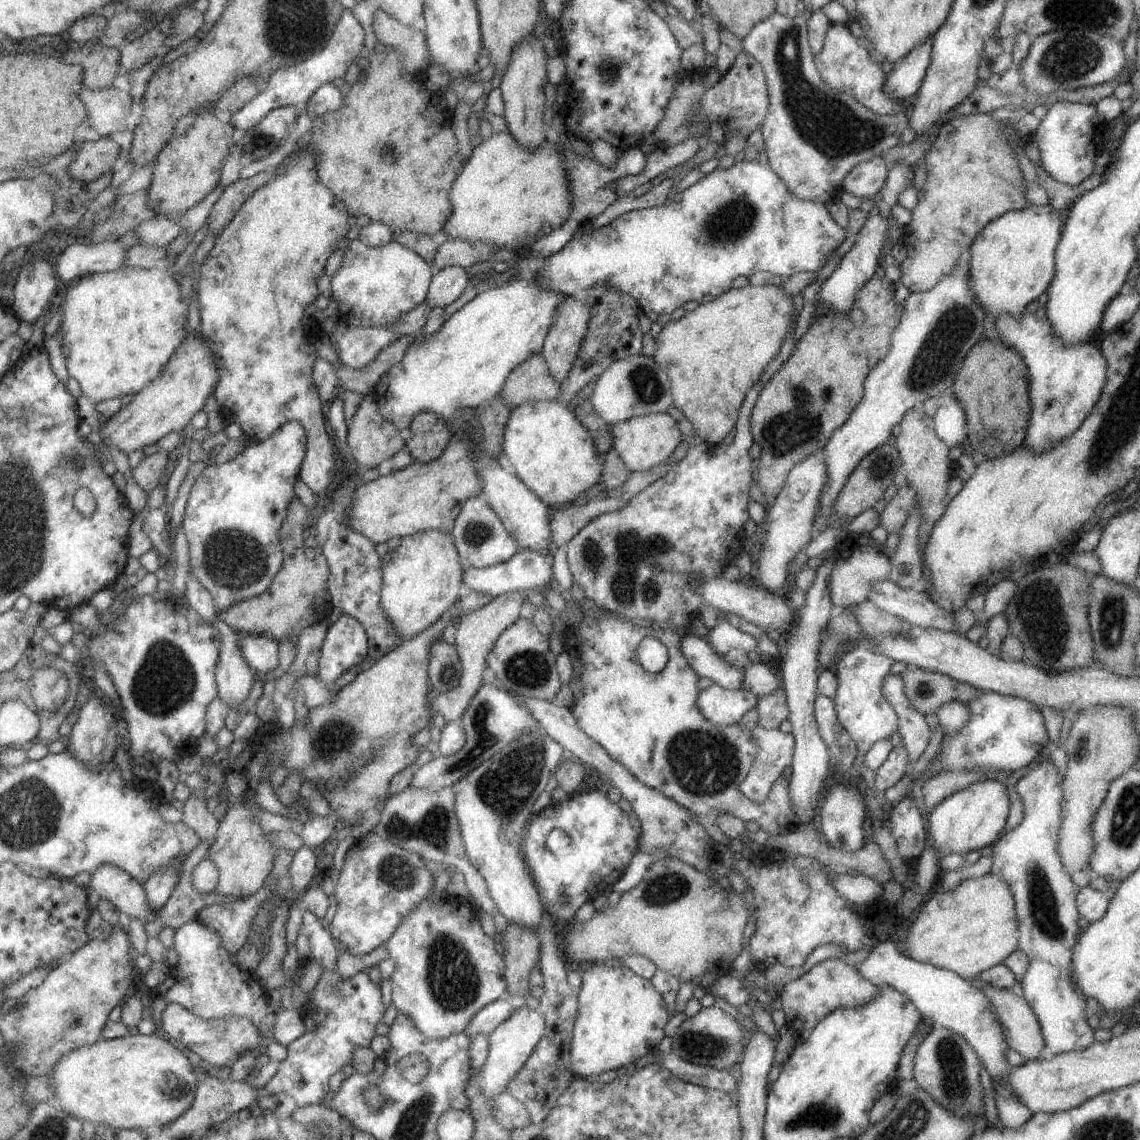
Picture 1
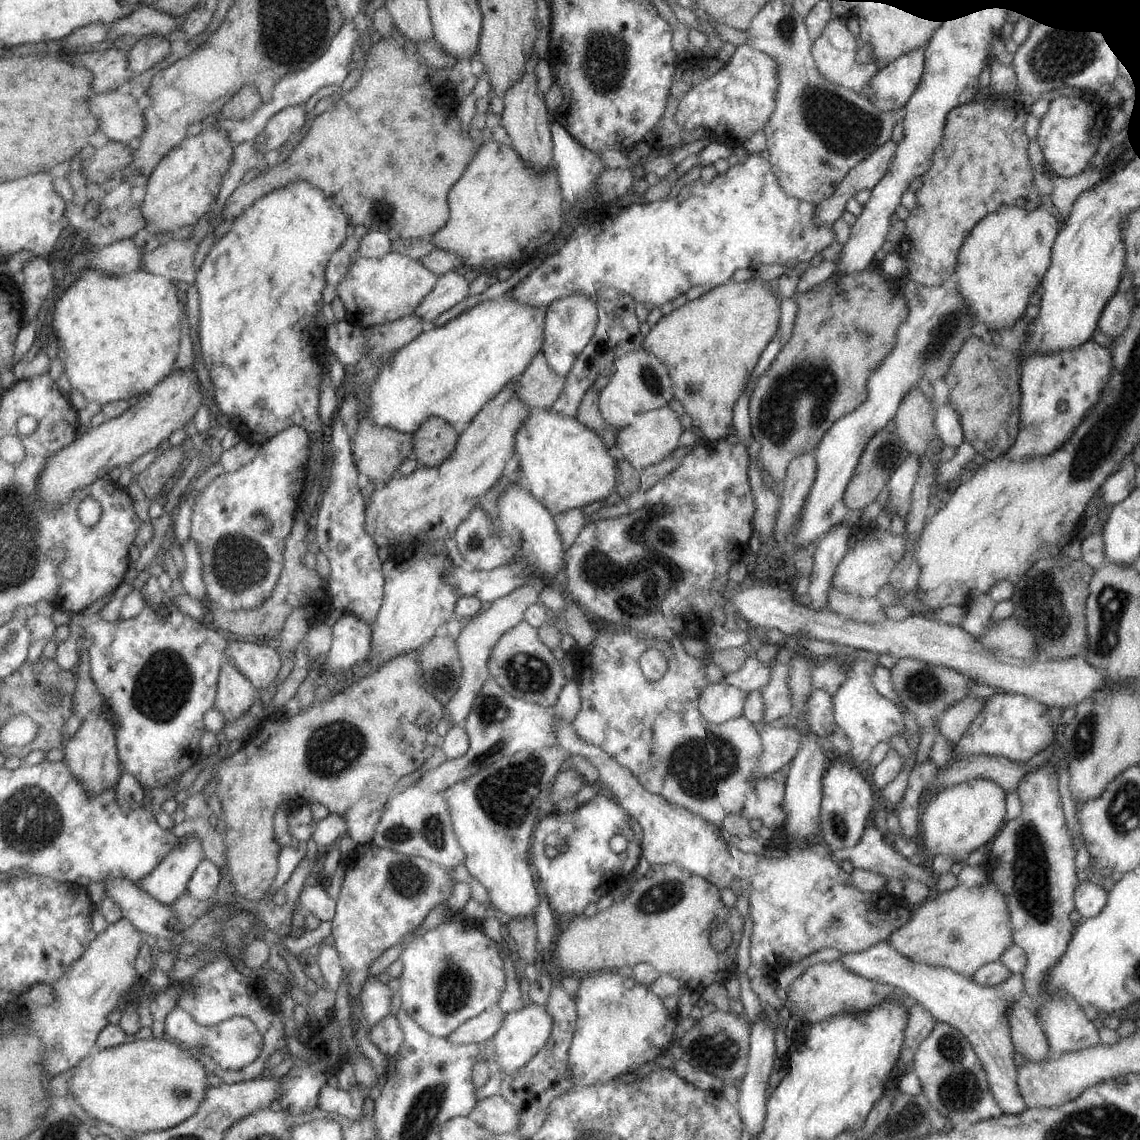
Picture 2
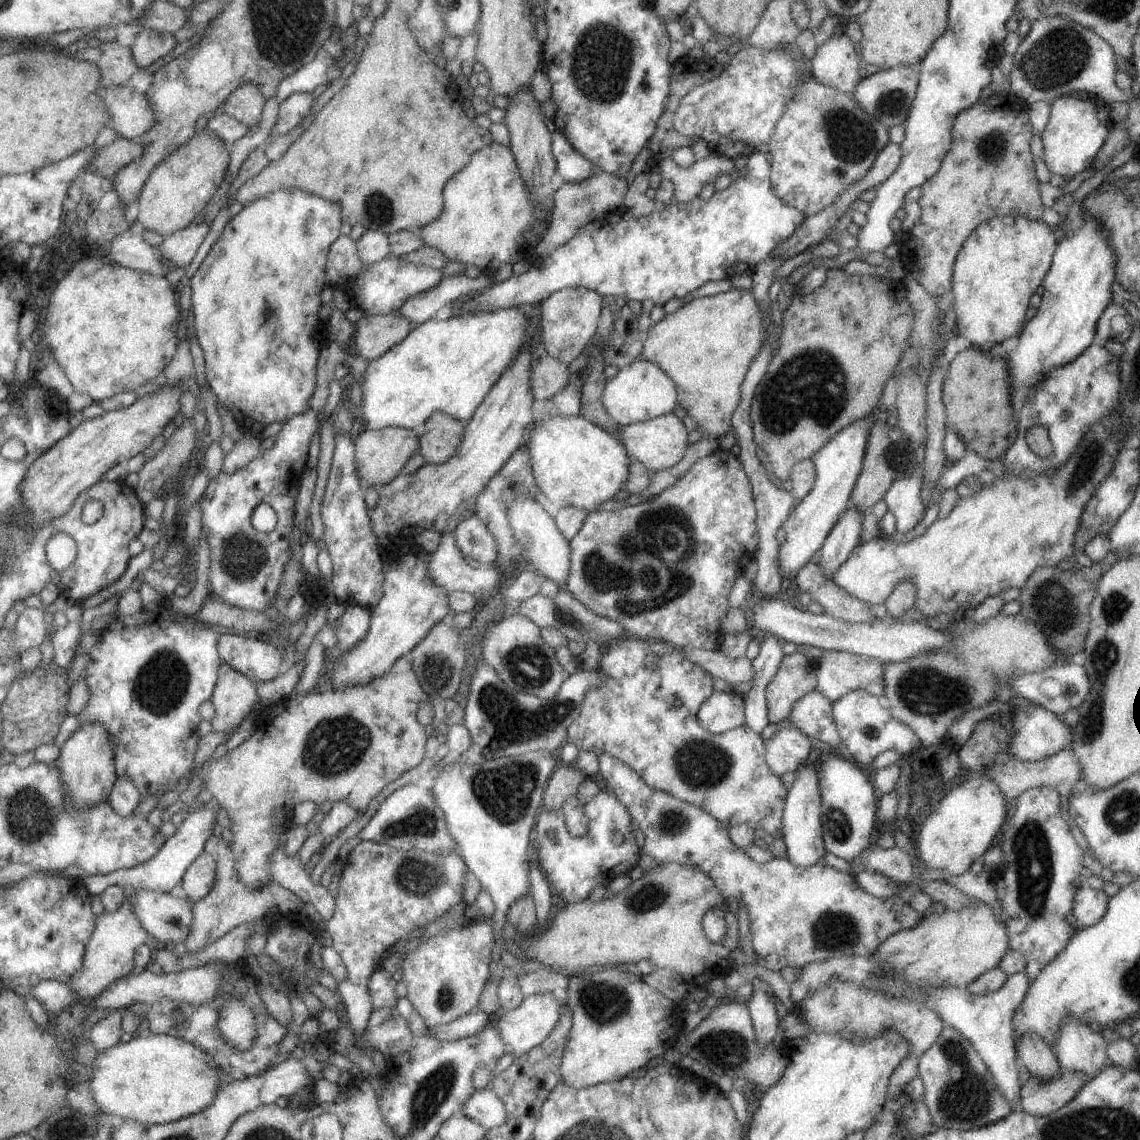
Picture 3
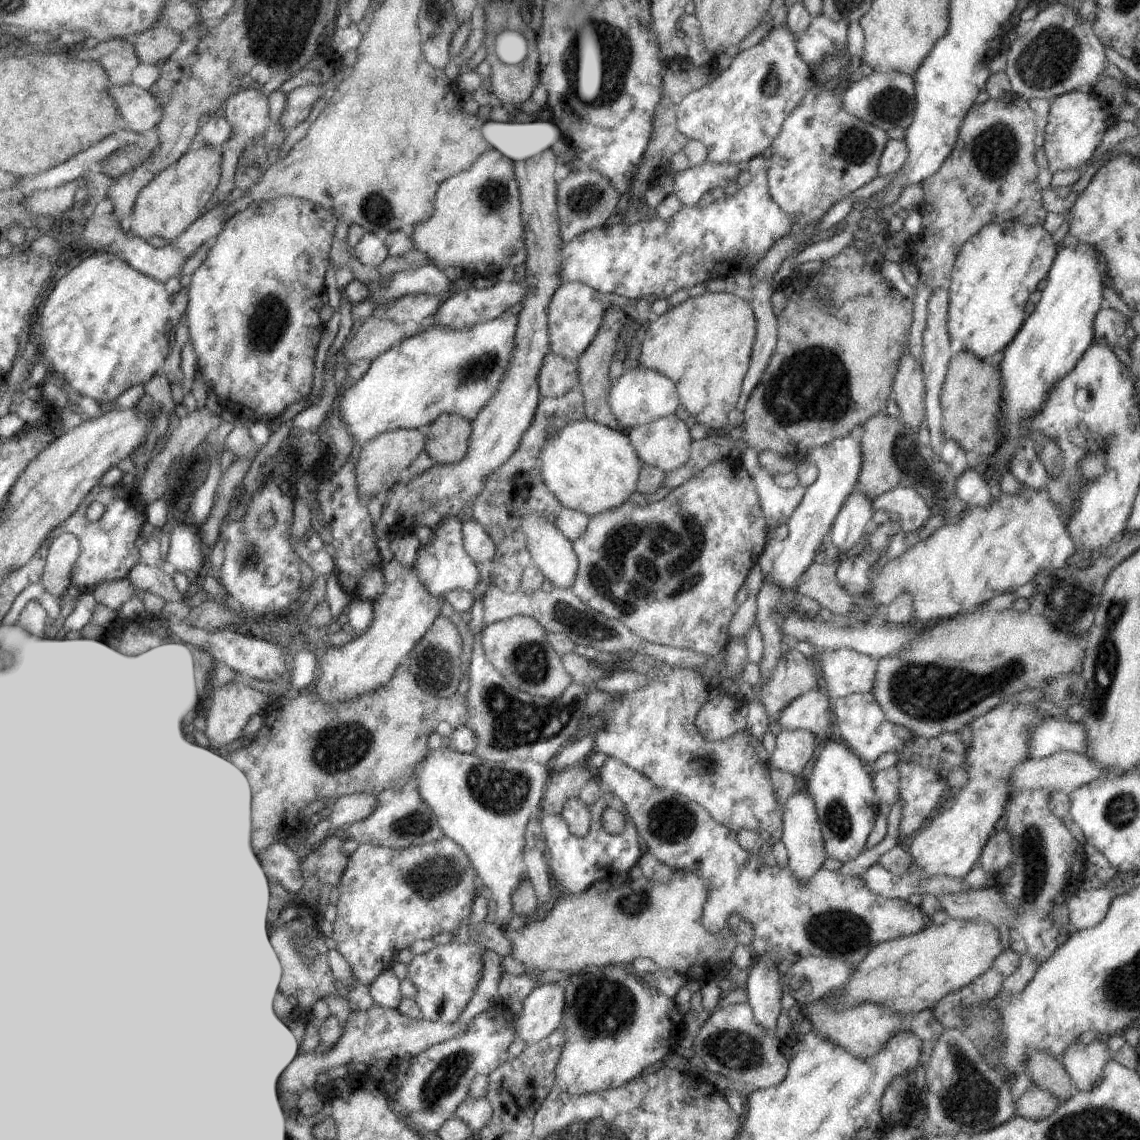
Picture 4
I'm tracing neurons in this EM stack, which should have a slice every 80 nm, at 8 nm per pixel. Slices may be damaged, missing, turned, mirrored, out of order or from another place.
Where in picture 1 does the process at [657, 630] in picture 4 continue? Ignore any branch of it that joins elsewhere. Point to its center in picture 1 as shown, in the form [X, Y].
[634, 562]

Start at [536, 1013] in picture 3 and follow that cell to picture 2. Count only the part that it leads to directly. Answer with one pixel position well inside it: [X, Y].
[521, 1034]

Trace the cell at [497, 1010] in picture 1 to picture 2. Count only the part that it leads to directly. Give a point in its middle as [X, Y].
[479, 1029]

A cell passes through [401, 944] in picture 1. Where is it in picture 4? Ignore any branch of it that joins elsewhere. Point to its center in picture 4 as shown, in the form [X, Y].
[445, 980]

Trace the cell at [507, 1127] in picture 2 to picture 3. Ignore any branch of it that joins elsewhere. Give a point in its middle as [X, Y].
[484, 1107]

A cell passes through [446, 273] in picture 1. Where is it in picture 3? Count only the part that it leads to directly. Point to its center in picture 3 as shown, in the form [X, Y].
[423, 307]

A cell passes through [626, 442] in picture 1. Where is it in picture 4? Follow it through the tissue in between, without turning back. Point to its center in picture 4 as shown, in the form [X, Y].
[664, 444]

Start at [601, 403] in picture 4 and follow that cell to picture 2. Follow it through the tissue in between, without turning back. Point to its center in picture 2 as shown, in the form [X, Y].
[587, 413]

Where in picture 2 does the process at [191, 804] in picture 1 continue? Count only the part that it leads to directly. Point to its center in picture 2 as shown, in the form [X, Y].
[211, 843]

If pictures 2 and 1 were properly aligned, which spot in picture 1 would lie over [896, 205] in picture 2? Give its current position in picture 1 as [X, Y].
[897, 210]

